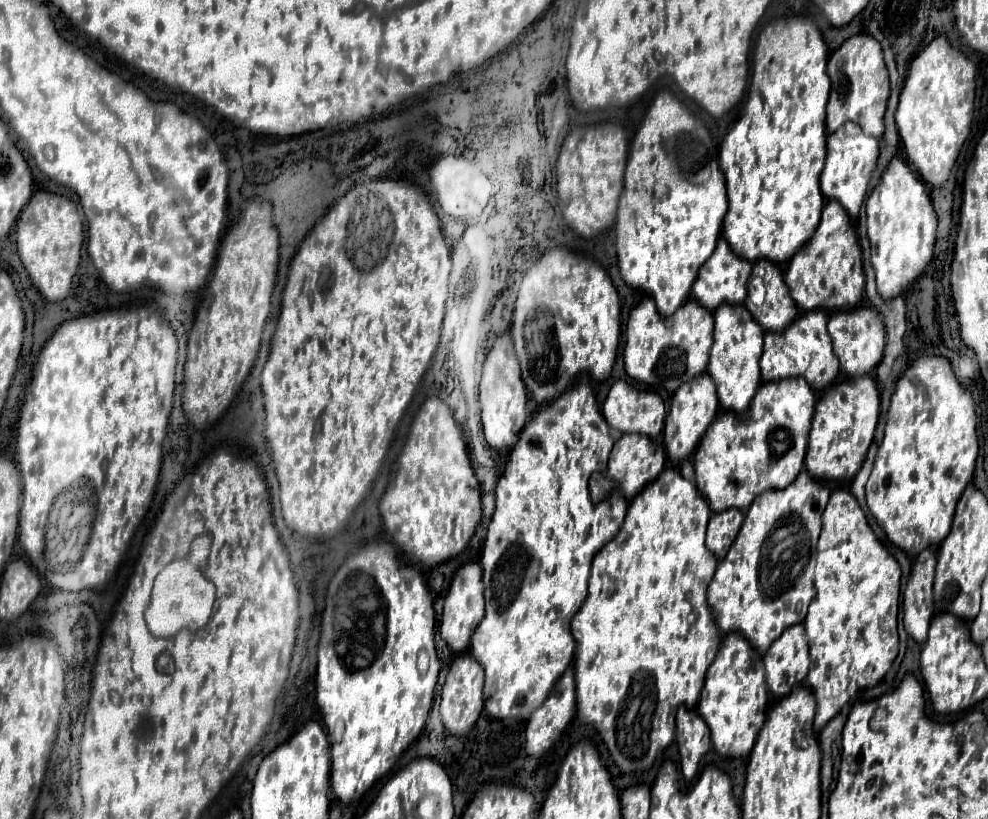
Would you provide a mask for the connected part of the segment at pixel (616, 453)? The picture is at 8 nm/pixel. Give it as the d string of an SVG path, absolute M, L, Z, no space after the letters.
M623 433L611 449L607 471L601 475L595 475L591 479L593 501L601 501L605 497L605 493L609 489L607 481L617 481L627 499L635 497L635 493L639 493L639 489L643 489L643 485L647 485L647 481L653 481L663 471L665 461L667 461L667 453L665 453L665 447L661 441L655 441L655 439L651 439L647 435L639 435L639 433Z

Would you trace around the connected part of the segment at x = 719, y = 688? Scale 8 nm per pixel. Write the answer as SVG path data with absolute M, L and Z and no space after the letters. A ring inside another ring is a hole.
M725 635L715 661L707 669L705 685L697 703L697 713L711 729L711 743L717 753L725 757L745 757L751 753L755 737L765 721L769 689L765 683L763 657L755 653L755 647L741 635Z

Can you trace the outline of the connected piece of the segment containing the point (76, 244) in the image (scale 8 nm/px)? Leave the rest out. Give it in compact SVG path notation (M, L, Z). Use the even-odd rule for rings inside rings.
M35 193L23 207L17 225L17 251L25 265L33 285L49 301L61 301L69 293L71 279L79 267L83 245L83 221L77 205L69 197L57 197L53 193Z

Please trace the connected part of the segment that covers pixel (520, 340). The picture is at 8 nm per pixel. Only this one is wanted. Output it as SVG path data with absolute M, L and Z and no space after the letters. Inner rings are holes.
M567 249L549 251L529 267L521 281L519 295L515 301L511 337L515 343L517 357L521 361L521 377L539 405L563 393L585 369L599 381L607 379L617 355L619 333L621 303L617 289L603 267L587 267L587 263L579 267L579 257Z

